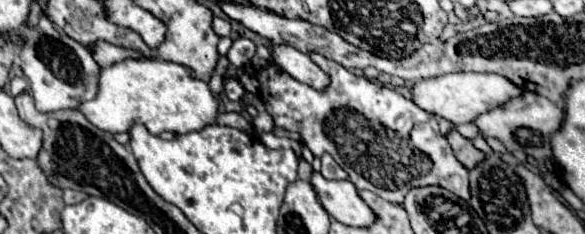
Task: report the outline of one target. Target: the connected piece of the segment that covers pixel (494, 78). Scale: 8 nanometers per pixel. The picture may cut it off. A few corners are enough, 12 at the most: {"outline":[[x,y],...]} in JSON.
{"outline":[[448,73],[412,85],[414,103],[452,125],[520,93],[488,73]]}

